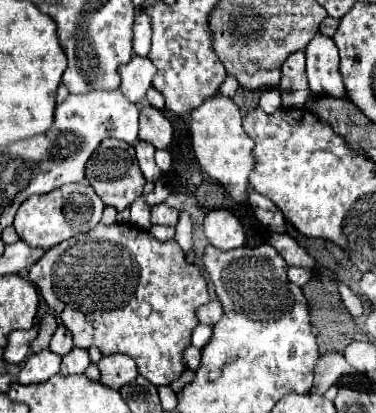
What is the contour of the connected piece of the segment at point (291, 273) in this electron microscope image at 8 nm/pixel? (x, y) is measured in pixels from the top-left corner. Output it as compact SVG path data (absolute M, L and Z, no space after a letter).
M290 268L288 270L288 280L292 280L298 286L304 286L312 278L312 270L308 268Z

